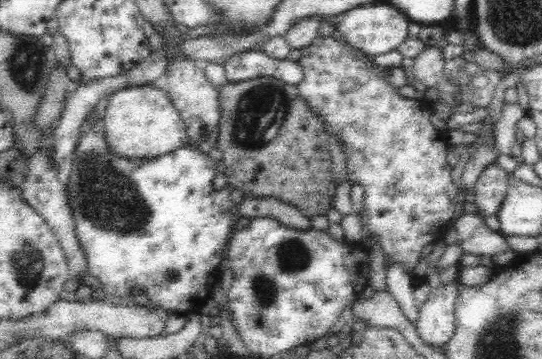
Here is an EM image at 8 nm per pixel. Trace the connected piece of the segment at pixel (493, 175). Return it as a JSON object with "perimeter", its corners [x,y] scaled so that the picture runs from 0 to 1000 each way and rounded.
{"perimeter":[[[915,454],[886,485],[875,518],[875,568],[882,599],[891,607],[917,599],[934,549],[941,490]]]}

